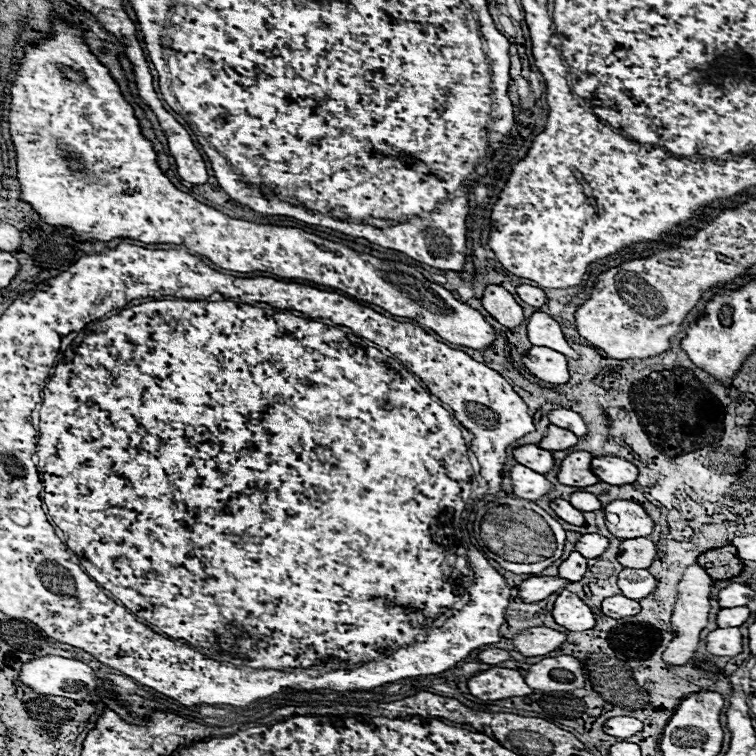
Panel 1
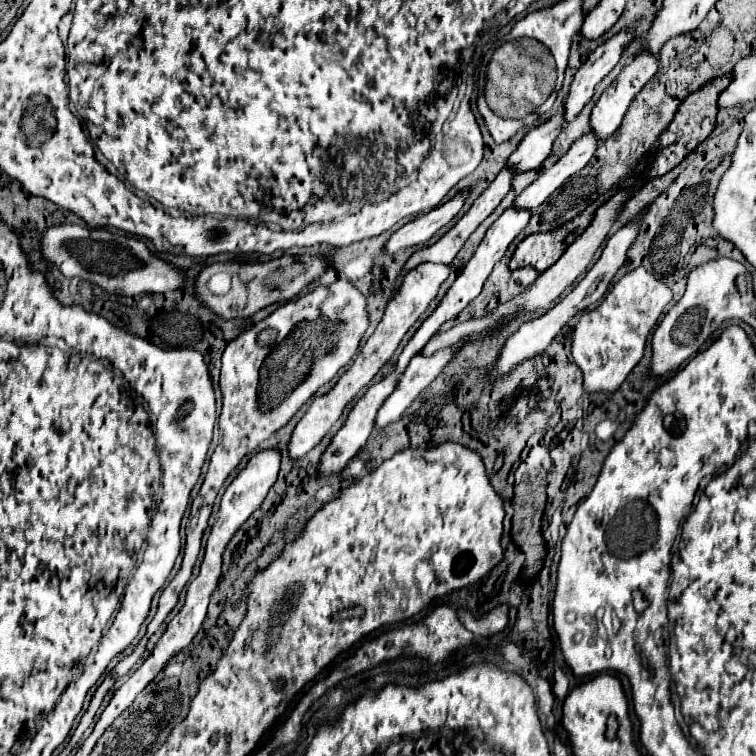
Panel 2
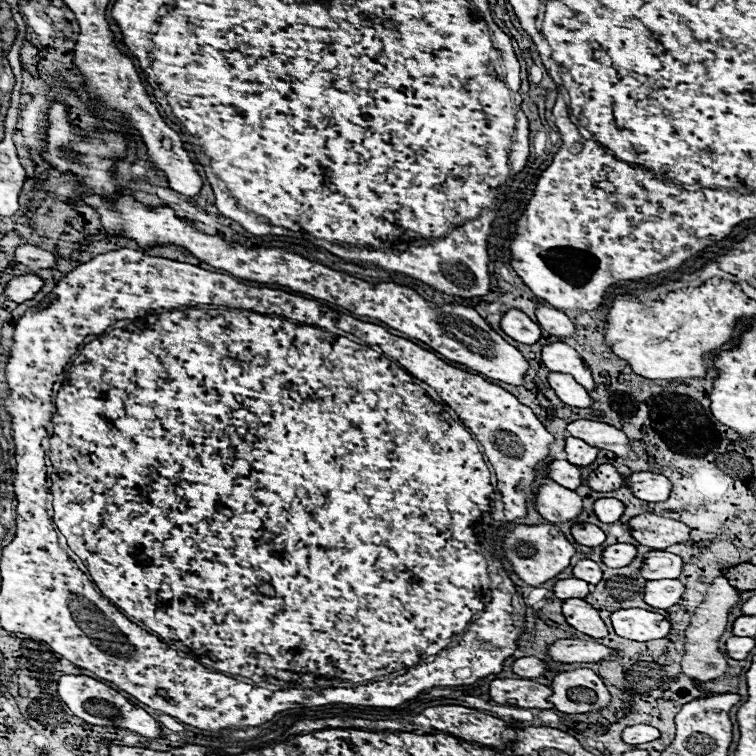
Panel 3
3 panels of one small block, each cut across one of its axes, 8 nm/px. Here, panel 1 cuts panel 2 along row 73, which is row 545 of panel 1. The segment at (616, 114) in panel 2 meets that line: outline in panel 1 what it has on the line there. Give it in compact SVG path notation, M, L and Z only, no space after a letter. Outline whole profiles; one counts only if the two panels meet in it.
M632 538L620 542L620 556L618 562L624 568L650 568L650 564L656 558L656 544L648 538Z

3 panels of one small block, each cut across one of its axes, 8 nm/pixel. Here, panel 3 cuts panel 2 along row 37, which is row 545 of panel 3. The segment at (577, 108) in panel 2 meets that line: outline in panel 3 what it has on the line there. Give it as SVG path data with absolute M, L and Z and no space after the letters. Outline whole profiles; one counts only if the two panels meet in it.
M614 544L602 552L602 562L610 568L624 568L636 558L638 550L632 544Z

